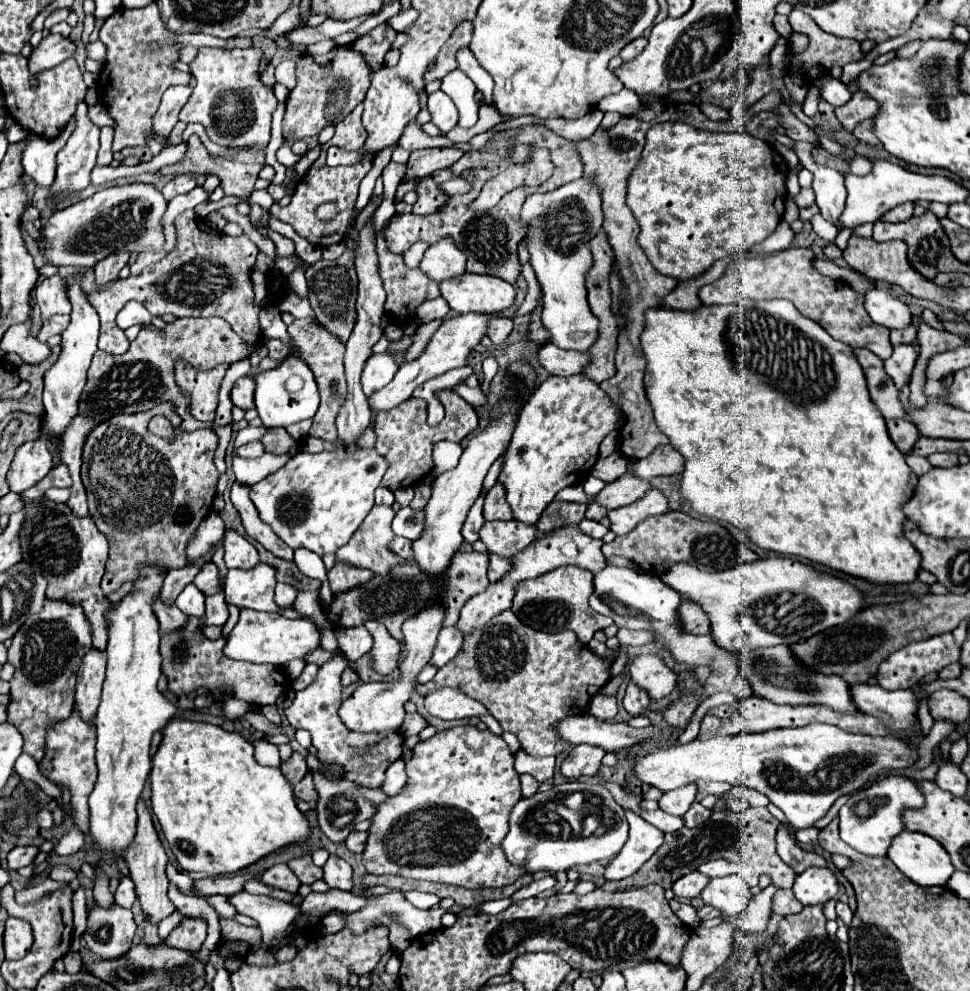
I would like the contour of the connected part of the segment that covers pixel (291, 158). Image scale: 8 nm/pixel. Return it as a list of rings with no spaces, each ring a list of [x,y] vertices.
[[[284,144],[282,148],[278,148],[276,156],[278,156],[278,162],[282,162],[284,166],[294,166],[294,164],[300,160],[300,156],[298,156],[298,154],[294,154],[294,152],[290,150],[290,146],[288,146],[288,144]]]

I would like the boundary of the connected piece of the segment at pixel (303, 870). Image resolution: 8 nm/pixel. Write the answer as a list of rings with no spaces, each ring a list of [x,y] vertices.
[[[302,856],[302,858],[290,860],[288,866],[290,866],[290,870],[298,876],[298,880],[300,880],[302,884],[312,884],[312,882],[316,882],[316,880],[322,880],[322,868],[314,866],[310,856]]]

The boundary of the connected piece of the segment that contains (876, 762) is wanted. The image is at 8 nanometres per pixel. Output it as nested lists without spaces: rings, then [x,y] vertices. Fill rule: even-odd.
[[[808,724],[802,728],[768,730],[762,734],[716,736],[710,740],[694,740],[686,746],[676,744],[668,750],[658,750],[638,758],[634,776],[662,792],[686,786],[698,780],[722,780],[732,786],[742,784],[764,792],[778,806],[788,824],[810,828],[820,820],[830,806],[844,794],[862,788],[868,778],[882,768],[908,768],[918,760],[918,744],[904,742],[894,736],[872,738],[866,734],[850,734],[832,724]],[[796,776],[798,786],[792,786]]]

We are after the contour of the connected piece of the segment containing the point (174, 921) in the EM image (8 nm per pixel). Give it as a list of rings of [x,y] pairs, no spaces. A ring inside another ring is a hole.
[[[176,910],[172,916],[168,916],[166,920],[162,920],[162,924],[158,924],[158,934],[160,934],[160,938],[164,940],[182,920],[184,920],[184,916],[182,916],[178,910]]]

